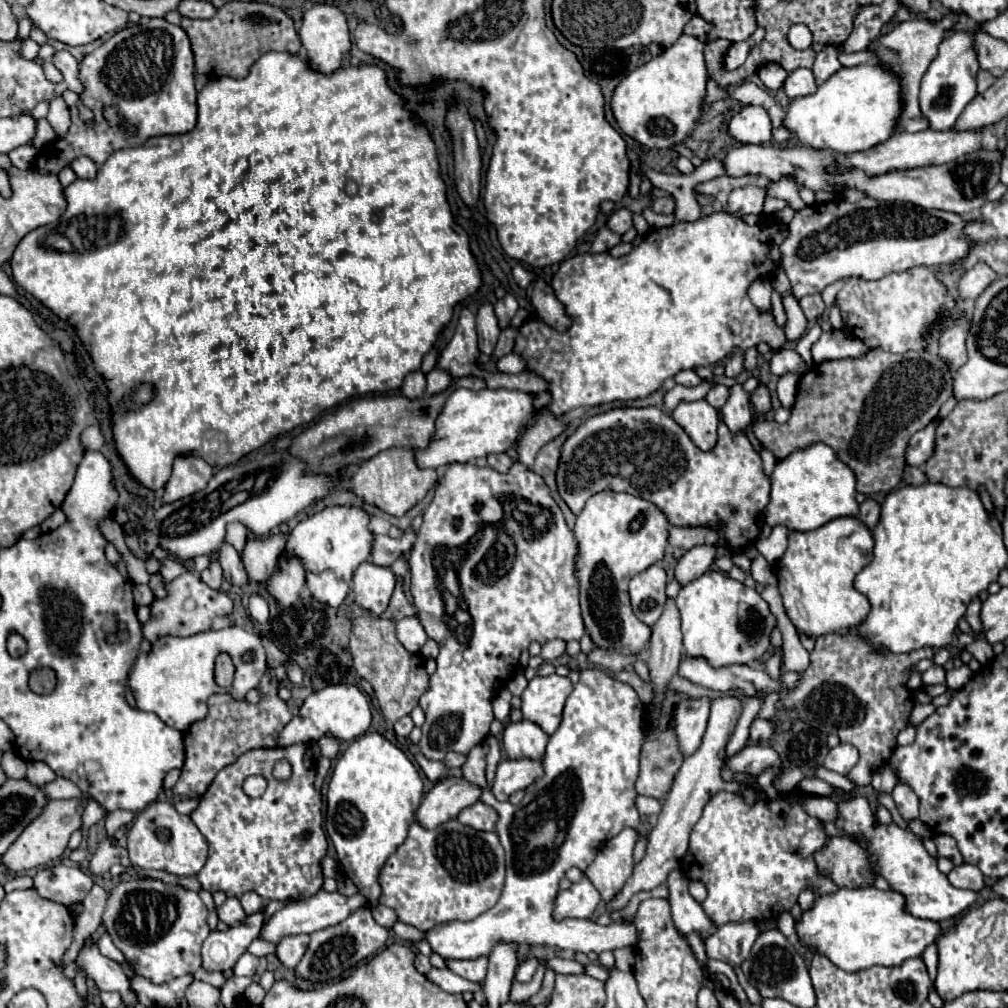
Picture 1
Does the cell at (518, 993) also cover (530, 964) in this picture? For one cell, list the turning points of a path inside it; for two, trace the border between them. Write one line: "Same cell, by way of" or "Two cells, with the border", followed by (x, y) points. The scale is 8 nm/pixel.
Two cells, with the border (515, 980), (520, 983), (529, 983), (532, 980), (532, 977), (535, 975), (536, 969), (539, 967), (539, 964), (541, 963)

